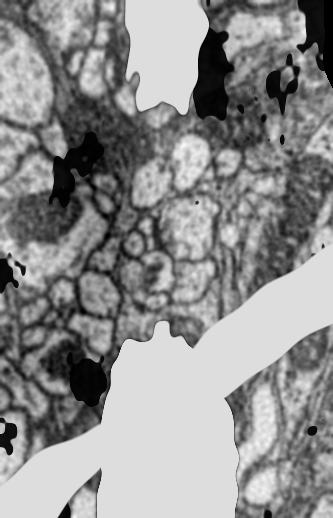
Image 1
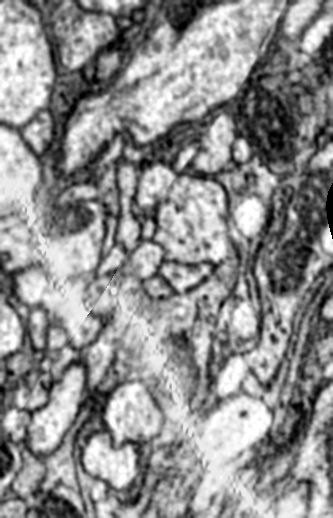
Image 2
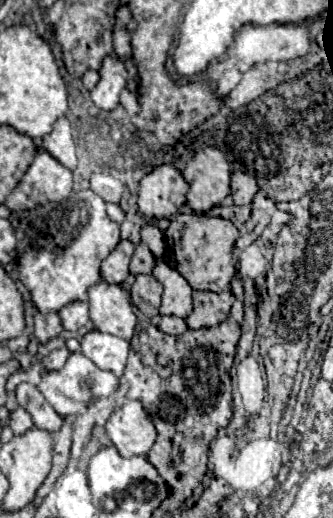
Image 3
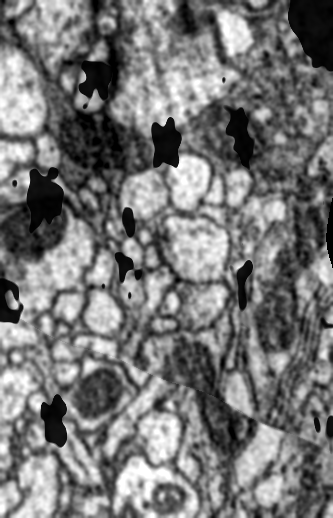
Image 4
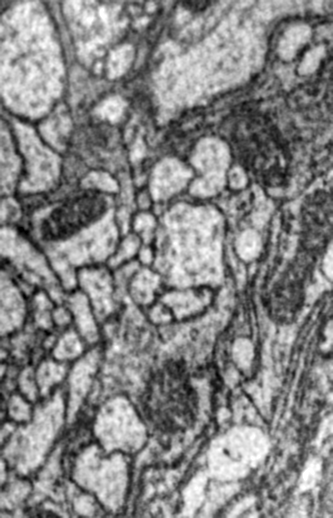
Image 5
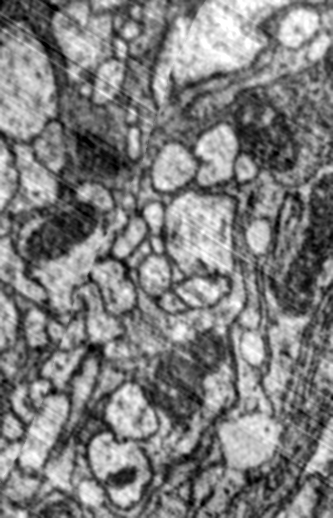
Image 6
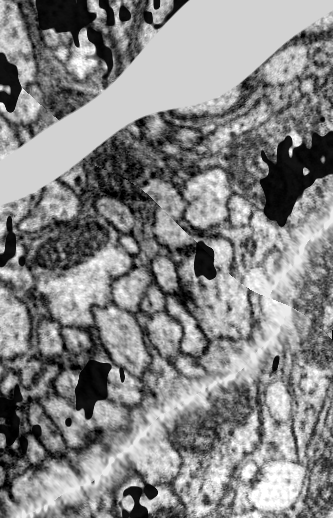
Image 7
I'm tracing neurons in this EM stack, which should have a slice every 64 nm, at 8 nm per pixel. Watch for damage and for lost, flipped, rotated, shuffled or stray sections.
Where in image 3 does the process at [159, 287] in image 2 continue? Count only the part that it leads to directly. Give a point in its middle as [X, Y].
[169, 324]

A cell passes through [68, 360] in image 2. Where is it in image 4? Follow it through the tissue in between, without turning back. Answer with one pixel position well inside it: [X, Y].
[103, 392]

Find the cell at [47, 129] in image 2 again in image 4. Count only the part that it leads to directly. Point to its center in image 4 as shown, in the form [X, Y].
[49, 155]

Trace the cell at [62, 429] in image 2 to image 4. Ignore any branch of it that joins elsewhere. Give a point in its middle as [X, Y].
[39, 476]

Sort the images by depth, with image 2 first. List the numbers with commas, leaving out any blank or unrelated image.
2, 5, 6, 7, 3, 1, 4

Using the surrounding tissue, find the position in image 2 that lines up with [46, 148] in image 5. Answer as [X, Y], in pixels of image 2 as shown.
[30, 160]

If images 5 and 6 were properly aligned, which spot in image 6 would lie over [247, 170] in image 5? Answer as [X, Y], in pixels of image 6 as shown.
[255, 156]

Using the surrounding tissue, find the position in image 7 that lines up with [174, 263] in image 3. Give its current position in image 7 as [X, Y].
[195, 309]

